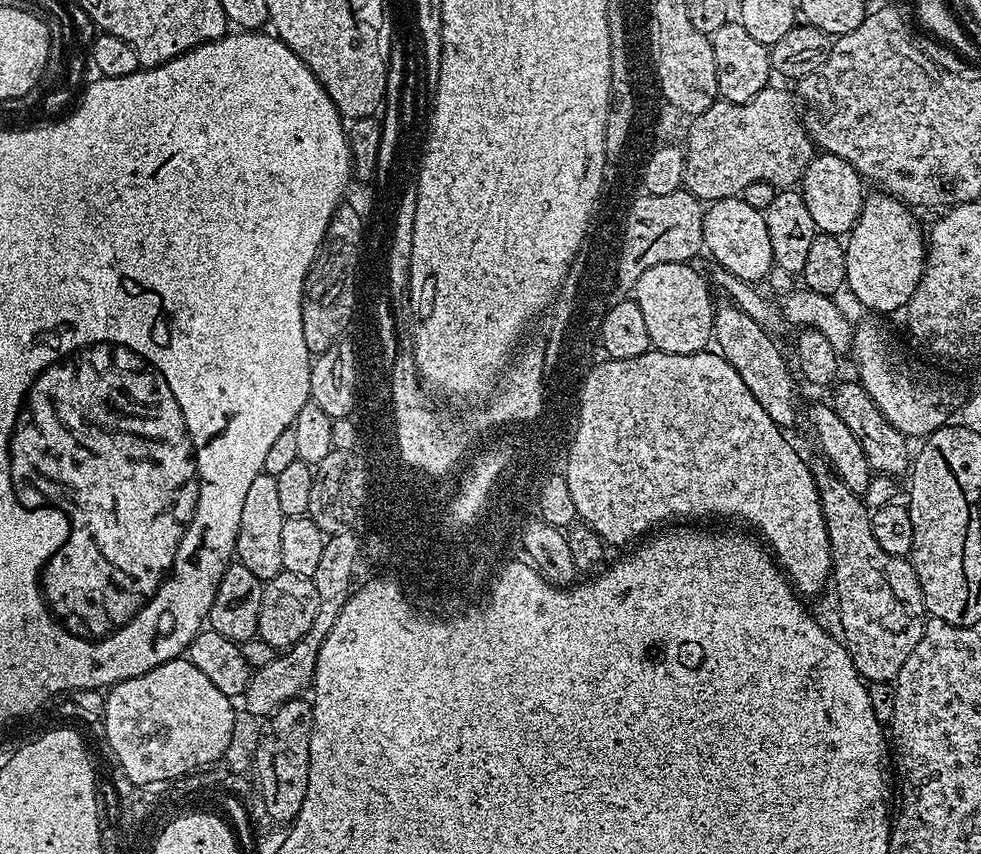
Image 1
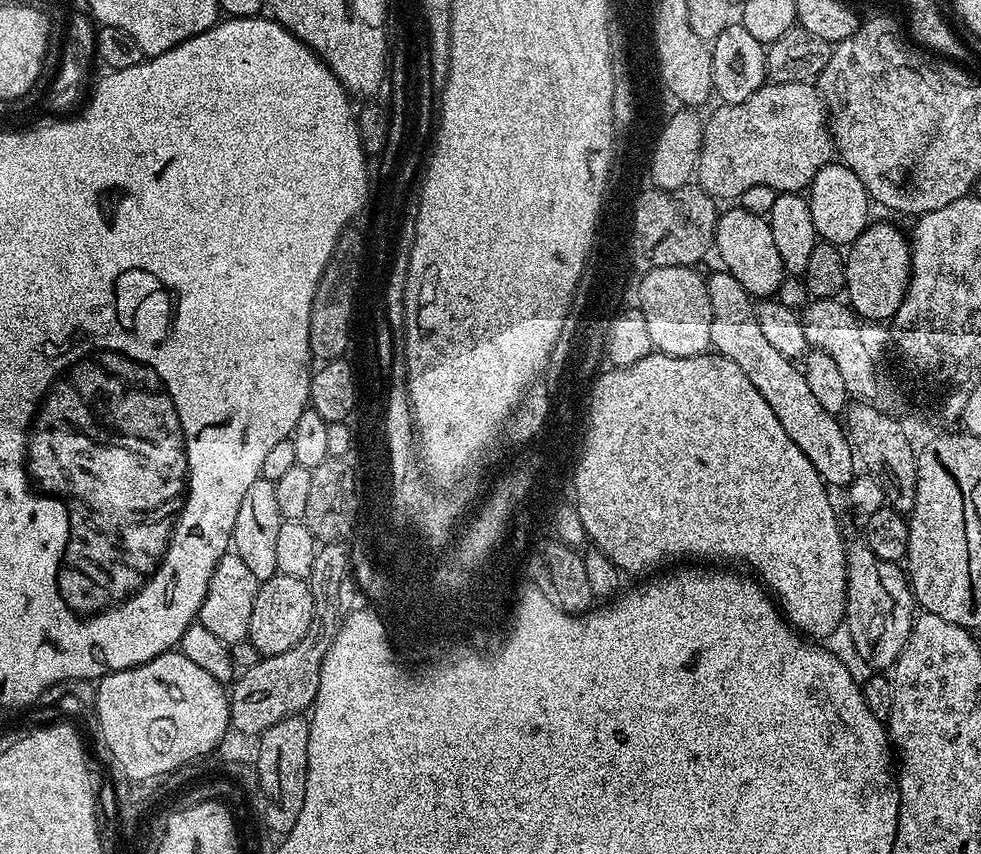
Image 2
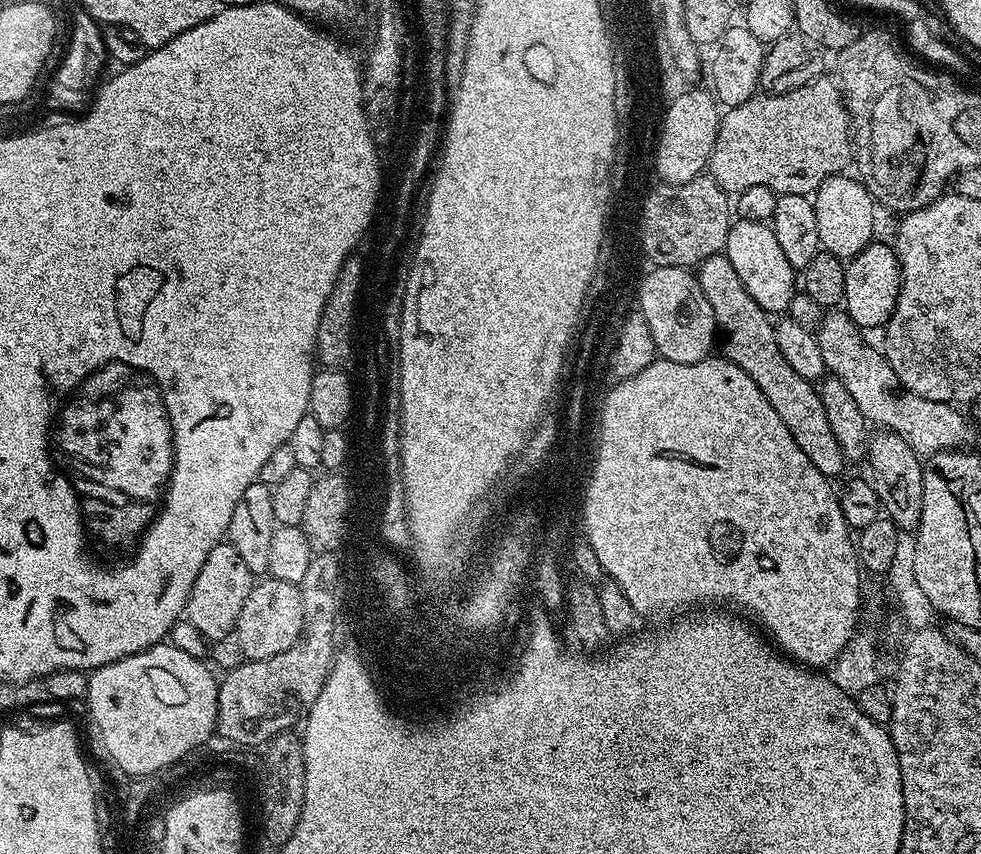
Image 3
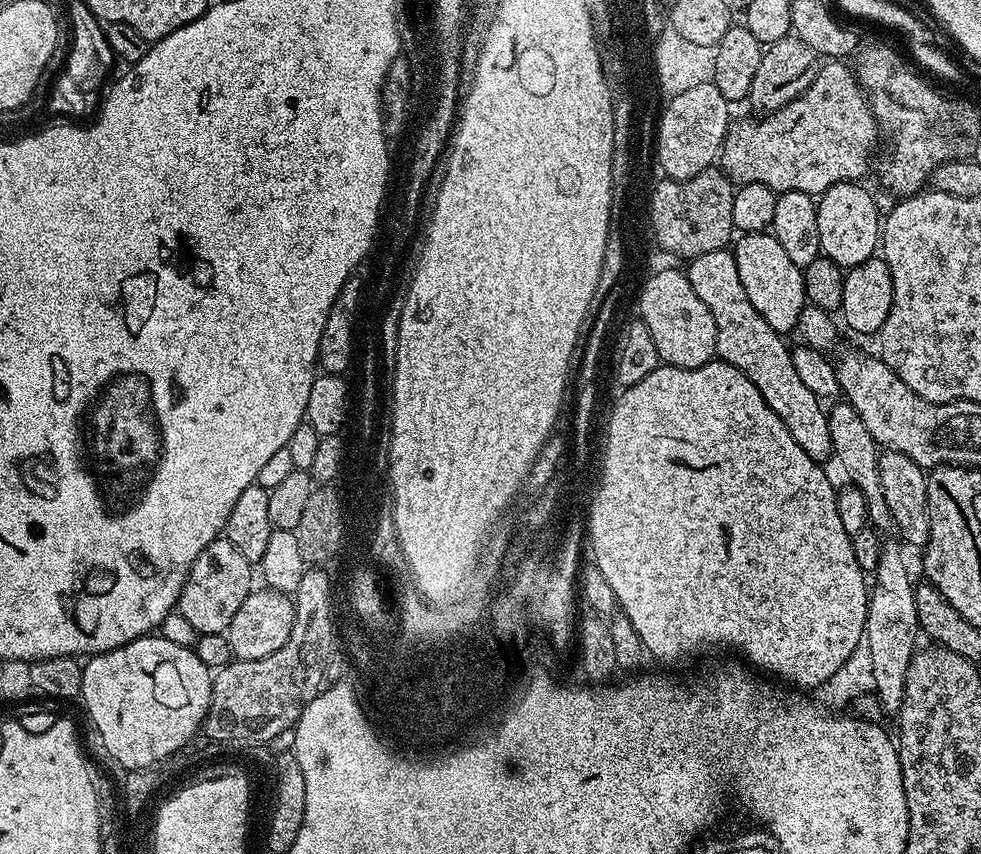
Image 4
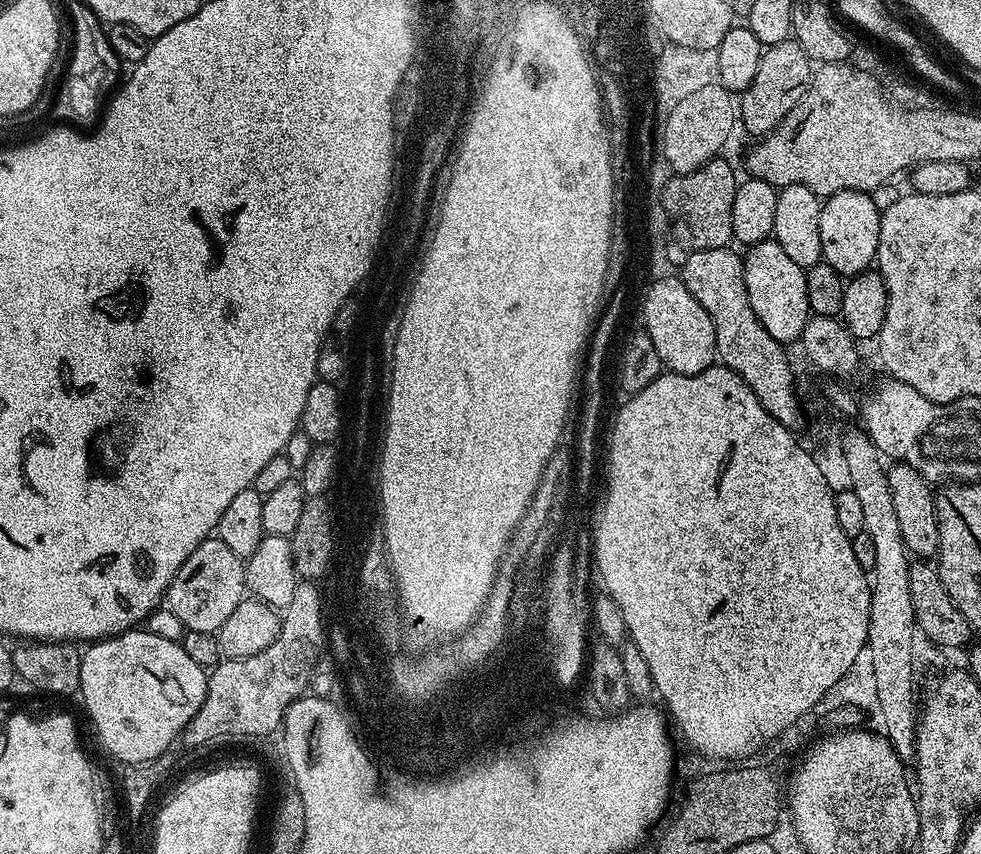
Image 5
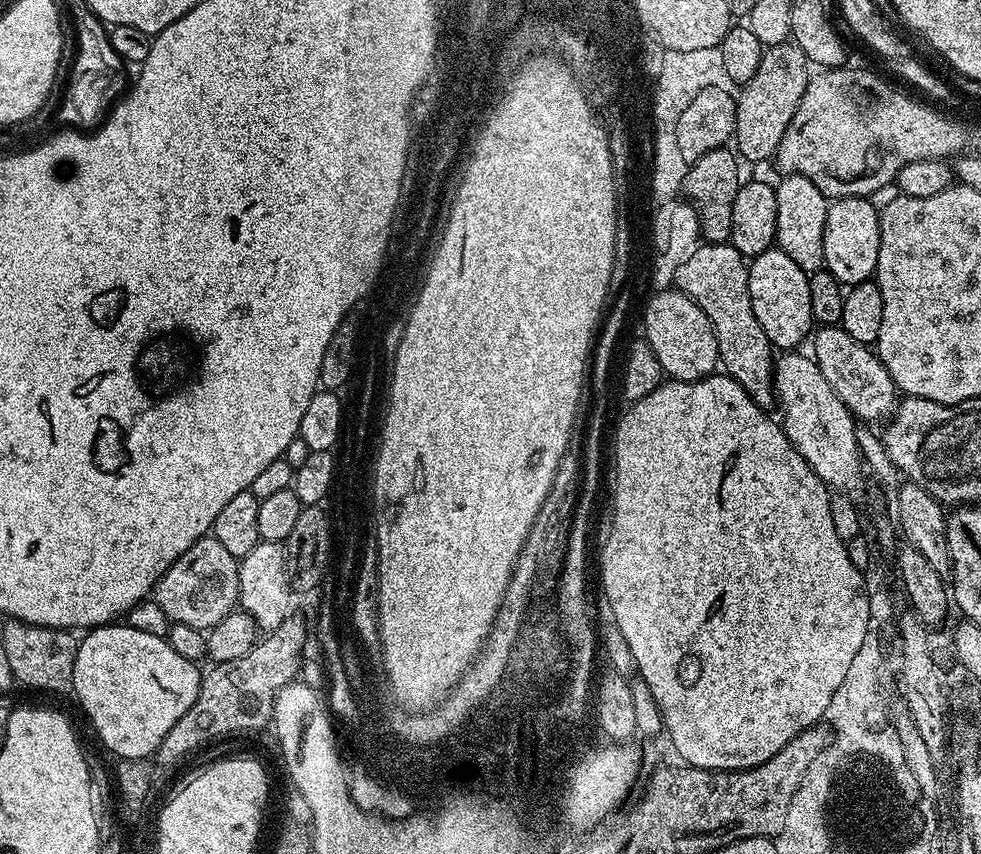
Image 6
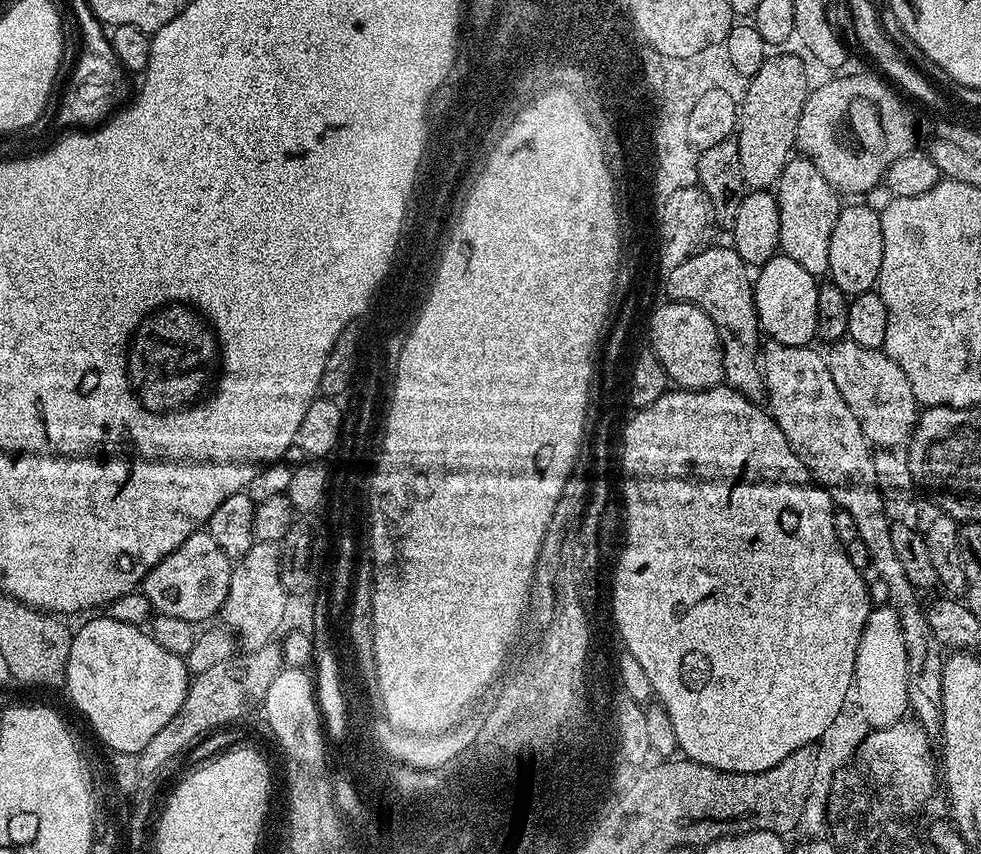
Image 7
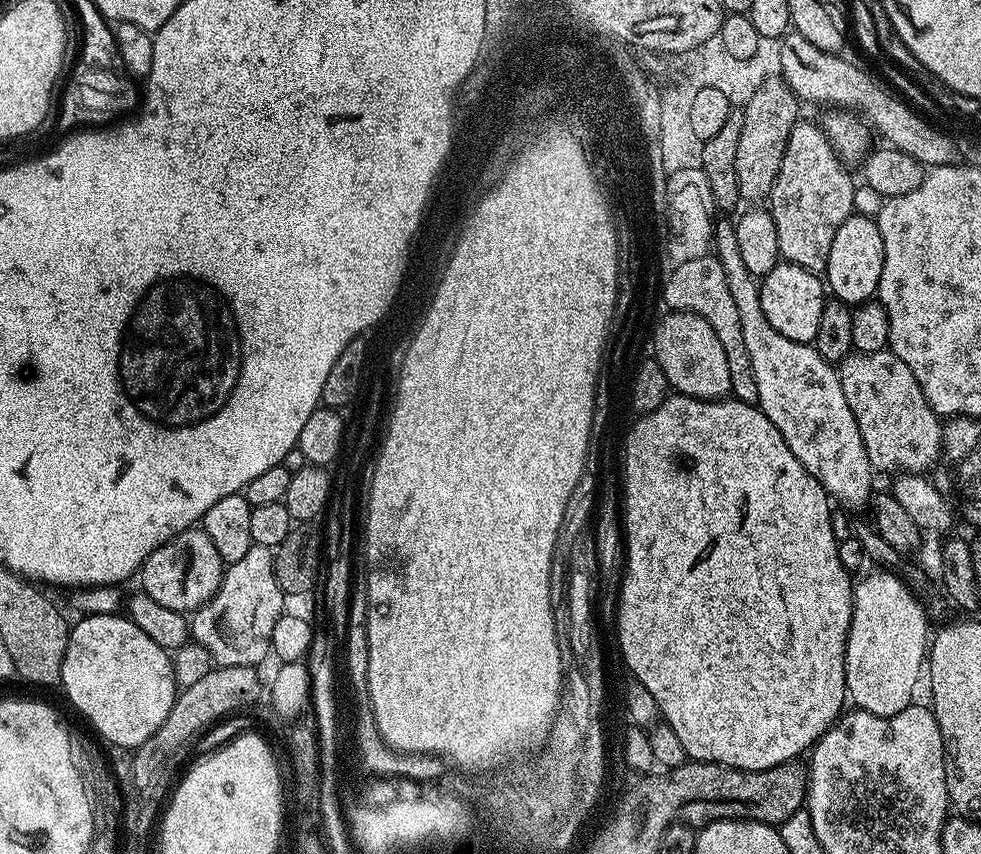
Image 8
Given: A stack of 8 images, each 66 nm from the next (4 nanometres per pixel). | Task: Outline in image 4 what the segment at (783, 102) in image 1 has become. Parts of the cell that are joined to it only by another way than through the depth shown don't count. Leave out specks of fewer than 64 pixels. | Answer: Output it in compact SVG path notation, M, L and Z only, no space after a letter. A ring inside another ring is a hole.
M825 63L808 88L789 104L761 115L761 120L744 120L741 124L736 122L731 125L720 149L718 164L731 178L733 185L761 184L770 186L770 190L777 194L801 192L816 198L835 184L860 182L865 179L863 176L868 172L868 163L872 160L876 139L881 139L882 133L855 71L844 64L847 63Z

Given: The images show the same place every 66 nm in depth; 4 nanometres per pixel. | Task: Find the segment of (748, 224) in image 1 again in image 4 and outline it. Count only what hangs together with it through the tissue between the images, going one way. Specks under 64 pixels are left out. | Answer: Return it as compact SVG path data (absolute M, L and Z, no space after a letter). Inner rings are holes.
M750 232L735 241L734 255L738 262L738 278L750 297L750 306L766 318L766 323L781 334L795 333L798 314L802 314L804 298L804 273L790 262L786 250L768 232ZM740 239L740 241L738 241ZM789 332L789 333L788 333Z

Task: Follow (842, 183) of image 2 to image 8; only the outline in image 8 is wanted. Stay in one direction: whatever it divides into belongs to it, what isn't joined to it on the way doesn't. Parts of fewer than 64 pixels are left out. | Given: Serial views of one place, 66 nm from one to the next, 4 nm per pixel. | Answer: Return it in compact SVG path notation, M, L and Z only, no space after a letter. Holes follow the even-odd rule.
M851 215L838 226L834 242L830 246L830 258L826 269L826 288L835 299L843 304L855 306L871 300L879 293L882 278L884 247L882 234L871 216Z

